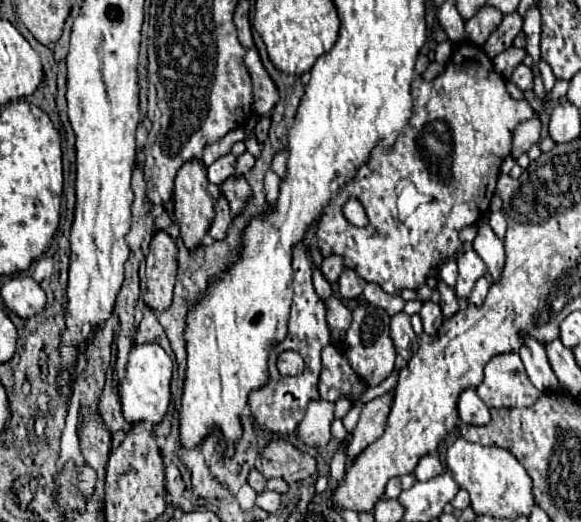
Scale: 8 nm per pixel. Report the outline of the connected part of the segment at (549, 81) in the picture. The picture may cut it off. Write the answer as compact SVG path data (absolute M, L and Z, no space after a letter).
M542 59L540 60L540 62L538 63L538 67L541 72L541 78L542 78L546 93L549 93L554 87L556 78L553 75L550 66L544 60Z

